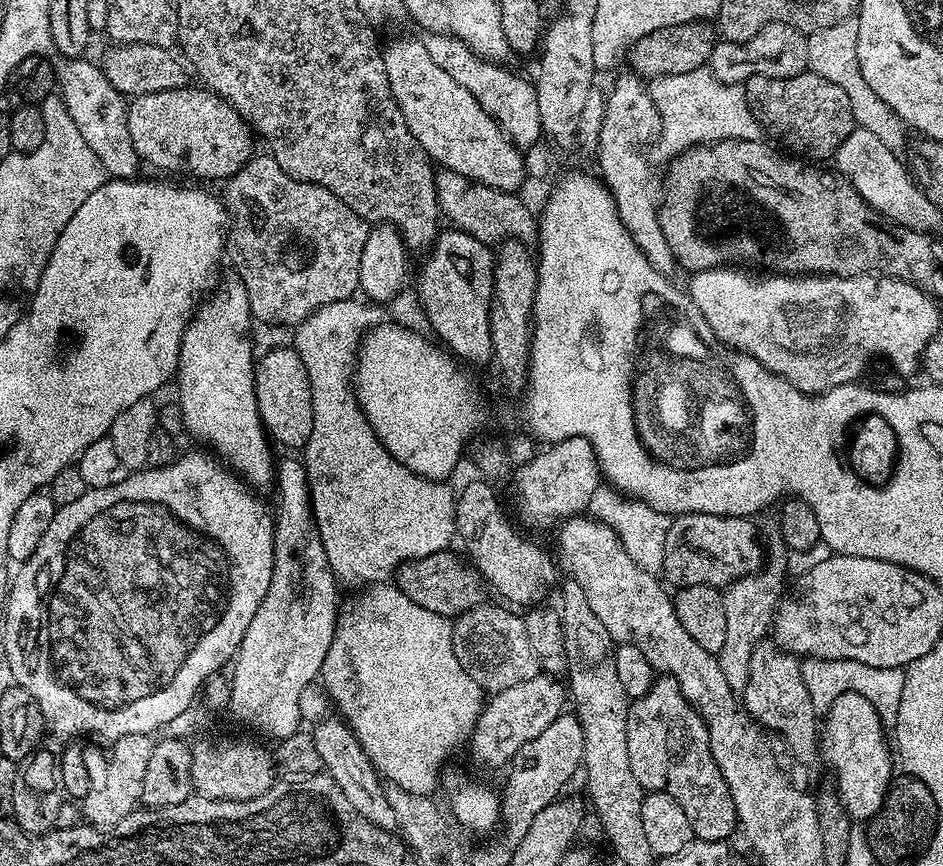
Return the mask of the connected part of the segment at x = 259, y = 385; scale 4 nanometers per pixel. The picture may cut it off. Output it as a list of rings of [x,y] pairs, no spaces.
[[[285,346],[259,357],[256,365],[256,397],[260,417],[264,419],[265,429],[273,441],[281,440],[288,448],[303,449],[310,438],[310,430],[314,430],[314,406],[310,398],[310,382],[306,370],[302,366],[302,358],[298,358],[295,348]]]

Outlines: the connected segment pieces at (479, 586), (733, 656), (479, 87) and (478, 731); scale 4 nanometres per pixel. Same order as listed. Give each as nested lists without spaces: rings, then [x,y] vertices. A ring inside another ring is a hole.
[[[452,550],[406,561],[396,569],[394,583],[402,594],[406,594],[406,598],[410,598],[410,602],[418,602],[418,606],[449,618],[478,608],[486,600],[486,584],[479,572],[463,555],[455,556]]]
[[[772,530],[769,536],[766,536],[766,559],[759,571],[751,572],[749,576],[743,576],[735,580],[733,584],[727,585],[723,589],[722,595],[724,598],[724,605],[726,606],[726,639],[723,642],[722,650],[718,654],[720,665],[722,666],[722,675],[726,677],[726,682],[730,682],[730,686],[737,694],[743,693],[746,682],[750,678],[750,658],[754,658],[754,650],[761,642],[769,635],[770,629],[776,619],[776,609],[779,608],[782,597],[785,595],[784,580],[788,576],[788,552],[784,546],[784,539],[780,536],[779,531]]]
[[[440,34],[429,39],[427,46],[428,53],[434,58],[434,62],[438,62],[438,66],[442,66],[442,70],[446,70],[446,74],[450,74],[450,78],[454,78],[454,82],[458,82],[458,86],[466,86],[466,90],[470,90],[470,94],[474,94],[474,98],[478,98],[482,110],[486,110],[496,119],[500,129],[512,139],[517,148],[527,150],[541,143],[544,131],[542,114],[538,114],[538,94],[536,93],[535,83],[529,77],[527,80],[526,77],[519,76],[518,73],[504,68],[508,66],[499,66],[497,63],[483,60],[480,56],[472,53],[462,41],[448,34]]]
[[[547,674],[530,678],[530,682],[518,682],[518,686],[510,686],[510,690],[495,693],[485,703],[472,731],[470,745],[472,744],[473,758],[484,768],[501,767],[500,769],[503,769],[511,761],[512,756],[518,754],[518,750],[522,750],[522,746],[526,746],[526,742],[538,738],[538,734],[542,734],[542,730],[546,730],[546,726],[550,726],[550,722],[554,722],[554,718],[562,715],[565,711],[564,700],[566,704],[565,685],[559,679]]]

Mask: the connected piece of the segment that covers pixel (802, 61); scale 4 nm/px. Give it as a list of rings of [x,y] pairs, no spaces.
[[[767,24],[741,44],[729,40],[717,43],[712,51],[710,71],[714,78],[727,84],[743,85],[744,81],[755,76],[769,76],[770,78],[790,78],[797,76],[808,68],[808,36],[794,30],[794,26],[785,24]]]

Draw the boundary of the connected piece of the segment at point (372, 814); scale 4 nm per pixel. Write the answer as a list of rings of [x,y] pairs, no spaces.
[[[325,718],[311,729],[311,734],[312,745],[318,750],[318,758],[322,758],[324,771],[332,775],[334,782],[338,782],[342,794],[350,798],[350,806],[354,806],[354,810],[358,810],[362,818],[374,822],[374,826],[389,830],[395,829],[394,810],[390,810],[390,802],[386,802],[382,777],[364,753],[360,740],[353,734],[347,723],[340,718],[337,720]]]

